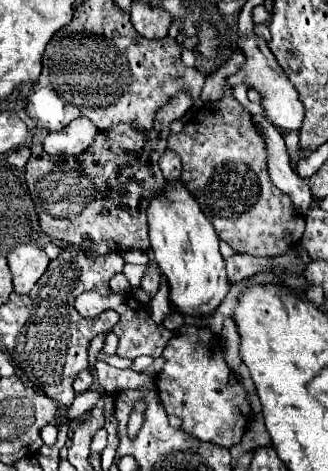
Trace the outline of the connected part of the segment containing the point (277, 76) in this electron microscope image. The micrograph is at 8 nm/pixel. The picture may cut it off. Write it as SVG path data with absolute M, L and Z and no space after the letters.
M249 36L249 38L239 38L237 46L245 52L247 62L243 64L243 70L239 70L237 74L229 76L229 84L247 84L253 86L255 90L259 90L263 94L263 108L267 112L267 116L271 118L271 124L281 126L283 130L299 130L301 128L301 120L303 120L303 108L301 102L297 100L297 90L293 88L293 84L289 82L289 78L285 78L285 74L281 72L281 66L277 64L273 52L269 50L267 42L259 36Z

